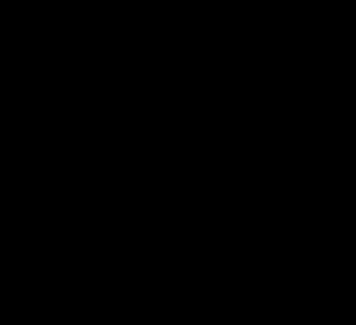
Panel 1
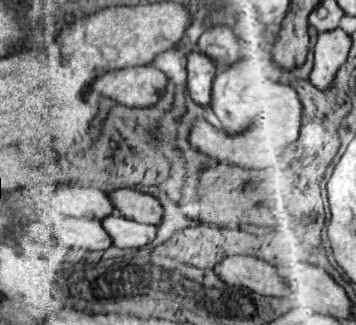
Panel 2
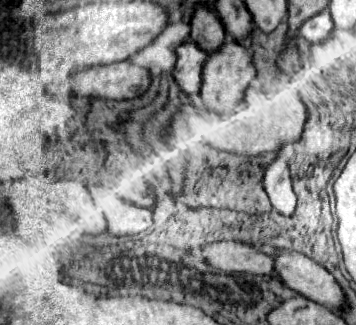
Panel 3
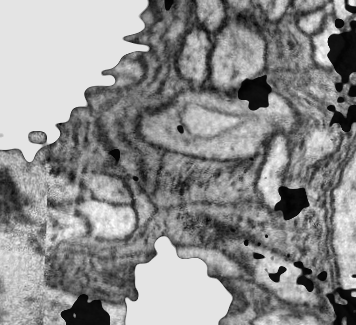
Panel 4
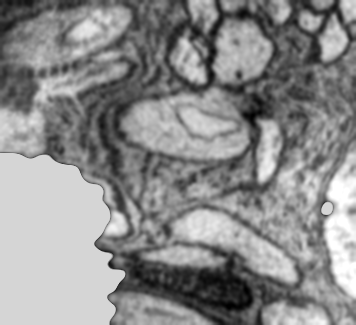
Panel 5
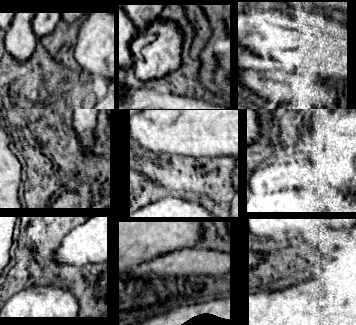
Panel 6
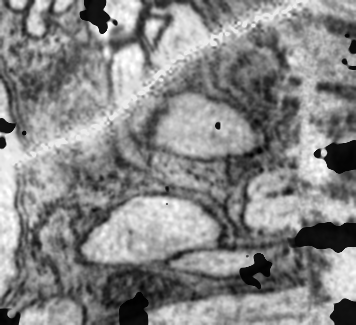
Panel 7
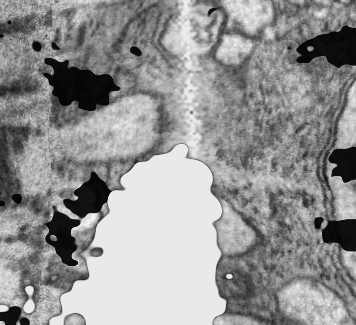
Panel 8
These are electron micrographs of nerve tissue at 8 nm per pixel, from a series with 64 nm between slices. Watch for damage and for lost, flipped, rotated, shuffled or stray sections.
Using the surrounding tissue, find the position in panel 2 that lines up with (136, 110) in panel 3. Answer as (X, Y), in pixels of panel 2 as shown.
(145, 115)

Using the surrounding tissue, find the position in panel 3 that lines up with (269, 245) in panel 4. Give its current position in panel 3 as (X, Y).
(278, 236)

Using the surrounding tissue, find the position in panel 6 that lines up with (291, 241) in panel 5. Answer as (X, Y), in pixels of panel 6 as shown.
(48, 229)

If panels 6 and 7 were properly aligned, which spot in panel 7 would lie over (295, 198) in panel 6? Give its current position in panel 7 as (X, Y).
(278, 204)

